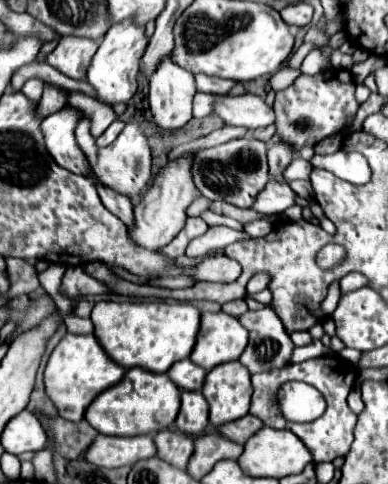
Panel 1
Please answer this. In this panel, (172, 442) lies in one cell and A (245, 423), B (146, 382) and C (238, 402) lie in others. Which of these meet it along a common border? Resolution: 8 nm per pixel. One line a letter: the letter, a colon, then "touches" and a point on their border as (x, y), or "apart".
A: apart
B: touches (161, 429)
C: apart

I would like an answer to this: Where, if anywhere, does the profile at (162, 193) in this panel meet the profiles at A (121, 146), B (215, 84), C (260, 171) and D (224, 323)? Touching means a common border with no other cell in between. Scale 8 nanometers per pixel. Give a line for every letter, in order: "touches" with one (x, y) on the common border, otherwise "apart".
A: touches (145, 188)
B: apart
C: touches (191, 174)
D: apart

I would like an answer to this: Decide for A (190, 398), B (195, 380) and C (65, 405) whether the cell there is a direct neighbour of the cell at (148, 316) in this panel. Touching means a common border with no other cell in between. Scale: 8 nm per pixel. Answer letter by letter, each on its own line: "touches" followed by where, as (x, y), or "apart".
A: apart
B: touches (177, 361)
C: touches (107, 352)

